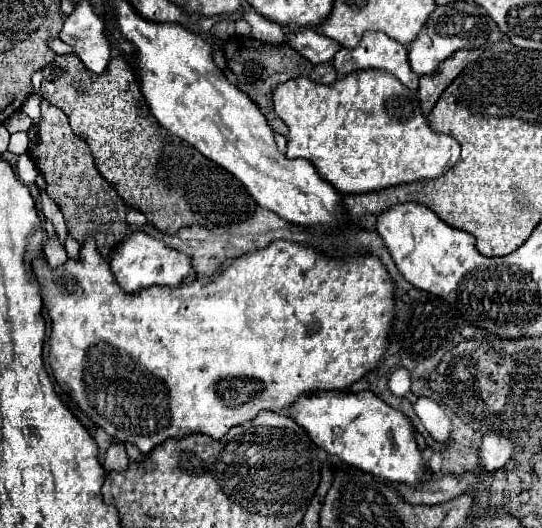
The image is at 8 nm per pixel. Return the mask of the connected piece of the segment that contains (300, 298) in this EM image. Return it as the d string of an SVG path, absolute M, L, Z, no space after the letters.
M85 238L79 250L79 258L67 258L61 268L51 268L45 258L33 260L33 270L41 284L43 304L51 318L51 336L49 336L49 364L59 384L67 388L67 394L79 404L79 408L109 436L121 438L125 442L135 444L141 452L149 454L155 446L169 438L179 438L191 432L207 434L211 438L221 438L229 428L245 424L253 420L261 410L281 412L301 394L311 394L315 390L345 390L353 382L361 380L367 372L371 372L389 346L389 334L395 318L395 282L389 276L383 262L373 254L351 254L347 258L331 258L313 246L303 246L287 240L275 240L263 250L247 252L239 258L227 260L217 276L211 276L205 284L205 278L195 278L193 282L185 282L181 288L165 288L165 286L149 286L135 294L121 290L115 282L109 260L97 252L93 238Z

